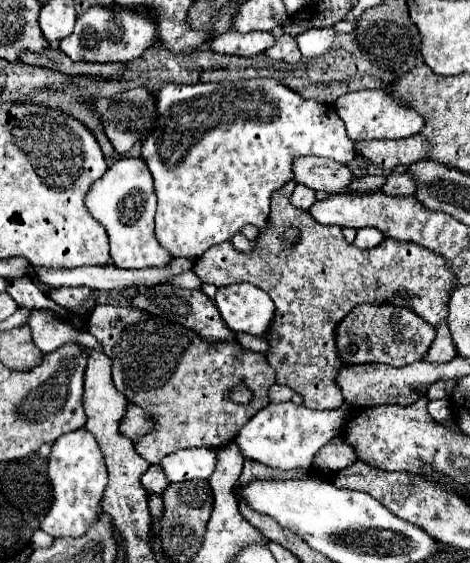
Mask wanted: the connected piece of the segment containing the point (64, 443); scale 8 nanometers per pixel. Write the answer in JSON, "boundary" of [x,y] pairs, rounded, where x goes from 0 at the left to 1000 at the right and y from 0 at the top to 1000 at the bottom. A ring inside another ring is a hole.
{"boundary":[[[170,760],[166,767],[136,771],[111,785],[111,803],[102,810],[102,853],[111,856],[111,899],[106,909],[94,920],[94,941],[123,956],[123,952],[174,952],[196,934],[217,877],[230,856],[221,810],[213,806],[213,796],[200,782],[200,774]]]}

